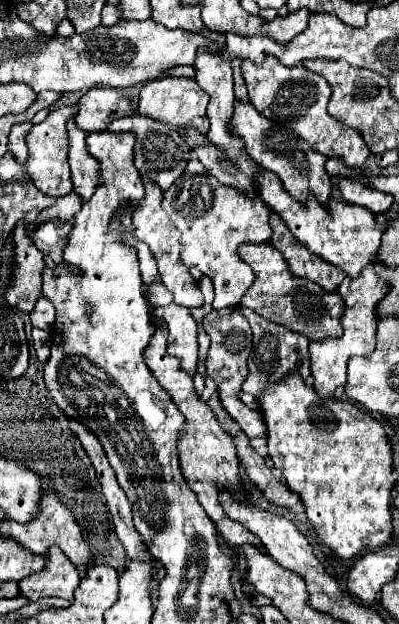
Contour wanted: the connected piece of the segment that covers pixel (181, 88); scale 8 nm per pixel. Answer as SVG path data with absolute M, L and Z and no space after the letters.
M164 75L160 79L148 81L142 91L140 91L140 103L138 103L138 113L152 117L156 121L168 121L180 129L180 125L192 125L194 129L200 129L200 133L208 133L210 121L206 117L206 105L208 105L208 95L196 85L194 79L188 77L170 77Z

